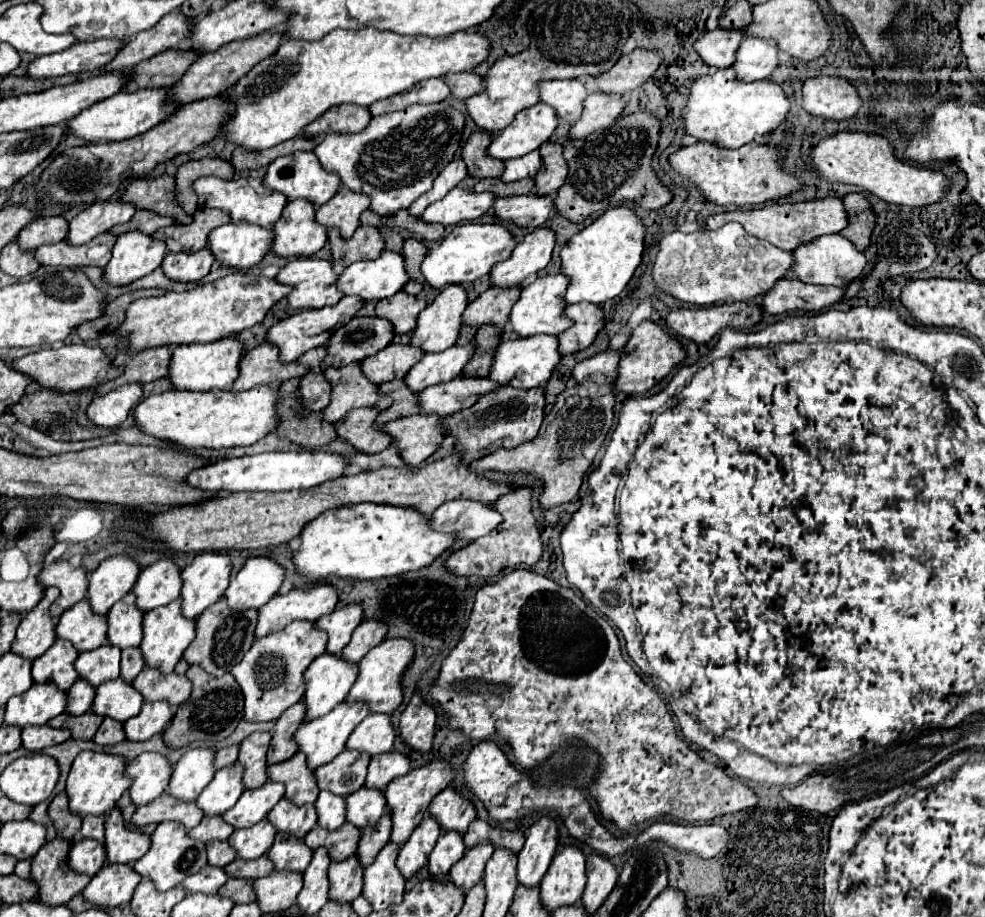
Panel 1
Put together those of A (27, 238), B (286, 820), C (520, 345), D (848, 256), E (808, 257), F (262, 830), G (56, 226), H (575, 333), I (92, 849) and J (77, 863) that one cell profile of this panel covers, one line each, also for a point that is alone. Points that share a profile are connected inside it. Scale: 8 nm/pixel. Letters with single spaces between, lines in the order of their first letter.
A G
B
C
D E
F
H
I J

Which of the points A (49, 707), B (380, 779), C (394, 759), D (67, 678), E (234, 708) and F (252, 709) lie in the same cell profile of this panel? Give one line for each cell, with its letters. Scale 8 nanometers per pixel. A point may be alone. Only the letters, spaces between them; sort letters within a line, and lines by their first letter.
A
B C
D
E
F

